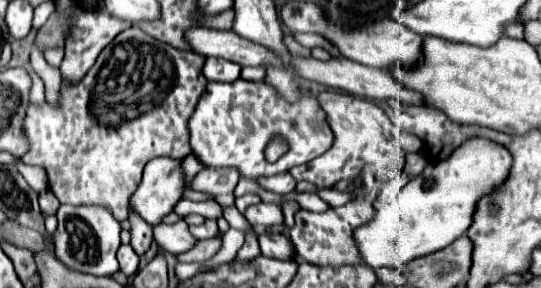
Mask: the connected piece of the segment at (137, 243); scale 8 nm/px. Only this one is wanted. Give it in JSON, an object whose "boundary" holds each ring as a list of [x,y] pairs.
{"boundary":[[[131,205],[129,206],[129,222],[131,222],[131,248],[141,256],[153,240],[153,228],[151,224],[147,226],[147,222],[133,210]]]}

